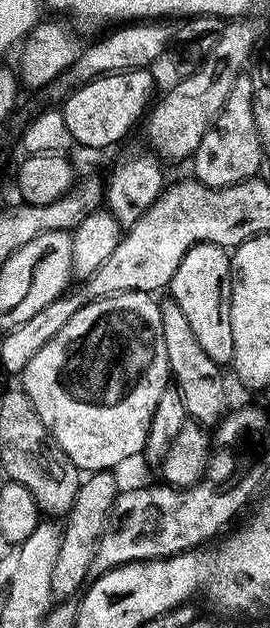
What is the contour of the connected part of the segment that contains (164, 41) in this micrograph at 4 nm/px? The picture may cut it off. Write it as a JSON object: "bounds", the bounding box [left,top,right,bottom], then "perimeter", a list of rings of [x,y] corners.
{"bounds":[17,23,171,89],"perimeter":[[[43,23],[30,35],[21,55],[17,73],[22,86],[29,89],[43,89],[57,80],[63,73],[75,66],[81,59],[81,69],[90,78],[108,77],[111,73],[131,73],[135,69],[148,70],[161,56],[171,49],[171,33],[165,23],[131,23],[118,28],[83,52],[82,38],[63,24]]]}

